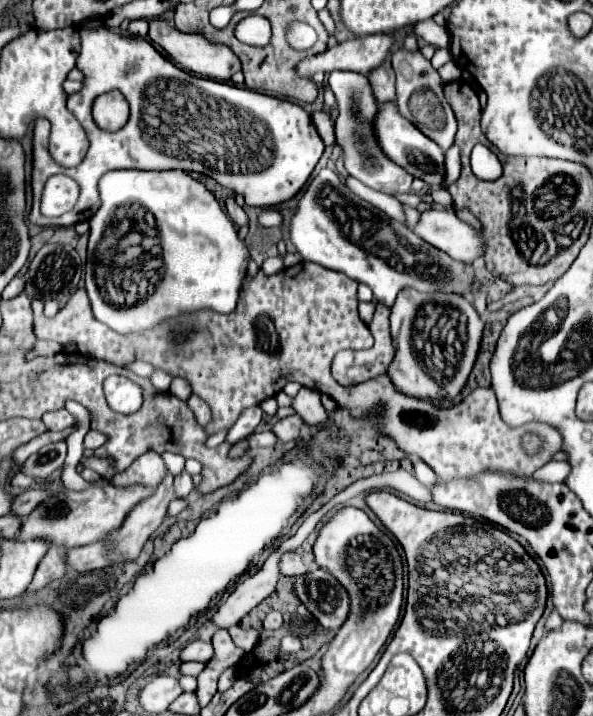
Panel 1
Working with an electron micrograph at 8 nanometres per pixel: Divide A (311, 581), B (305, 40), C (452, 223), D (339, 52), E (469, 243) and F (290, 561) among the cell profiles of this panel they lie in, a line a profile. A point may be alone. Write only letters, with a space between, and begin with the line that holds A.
A
B
C E
D
F

